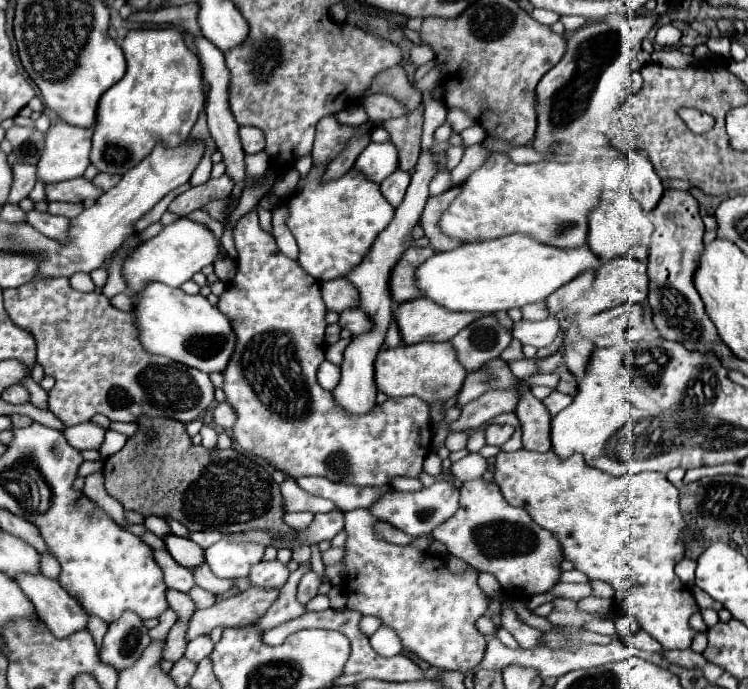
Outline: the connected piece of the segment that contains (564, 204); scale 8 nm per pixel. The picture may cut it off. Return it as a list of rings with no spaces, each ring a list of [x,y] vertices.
[[[493,153],[485,161],[485,165],[465,181],[459,197],[443,213],[441,229],[451,237],[463,239],[465,243],[495,239],[511,233],[527,233],[547,245],[555,245],[563,249],[579,247],[587,239],[589,211],[597,205],[597,199],[601,195],[601,185],[603,181],[601,181],[599,161],[585,161],[585,163],[539,161],[529,165],[517,165],[511,159],[507,159],[503,153]]]

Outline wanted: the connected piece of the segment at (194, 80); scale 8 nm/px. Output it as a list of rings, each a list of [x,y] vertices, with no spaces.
[[[133,29],[123,39],[121,49],[127,59],[127,73],[119,83],[115,83],[101,95],[101,101],[97,105],[97,121],[93,127],[93,149],[91,149],[91,165],[95,165],[99,173],[115,173],[115,175],[125,175],[129,169],[133,169],[153,151],[157,143],[163,143],[165,147],[171,149],[185,143],[205,103],[201,87],[201,65],[199,59],[187,49],[181,31]]]

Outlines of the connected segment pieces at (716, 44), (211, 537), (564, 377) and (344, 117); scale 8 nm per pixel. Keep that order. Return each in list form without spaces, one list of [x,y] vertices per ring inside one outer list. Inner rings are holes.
[[[709,37],[709,39],[705,41],[705,45],[709,47],[709,51],[711,51],[713,55],[721,55],[721,57],[725,57],[725,59],[731,57],[731,55],[729,55],[729,45],[731,45],[731,41],[729,41],[727,37]]]
[[[191,531],[191,533],[189,533],[189,539],[191,539],[191,541],[195,541],[199,547],[207,549],[209,545],[217,543],[217,541],[221,539],[221,535],[219,535],[219,533],[215,533],[215,531],[199,531],[199,533]]]
[[[557,369],[559,373],[559,383],[557,383],[557,391],[567,393],[567,395],[575,395],[577,391],[577,379],[573,373],[569,373],[567,369]]]
[[[353,107],[353,109],[341,111],[337,115],[337,119],[345,125],[361,125],[361,123],[367,121],[367,113],[363,113],[363,107]]]

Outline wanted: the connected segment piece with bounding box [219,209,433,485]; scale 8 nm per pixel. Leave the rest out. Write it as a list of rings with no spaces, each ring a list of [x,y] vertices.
[[[249,211],[245,213],[233,228],[233,237],[235,242],[235,248],[239,253],[239,259],[237,259],[237,275],[235,279],[227,285],[225,293],[219,297],[219,311],[223,315],[229,317],[233,329],[235,329],[235,337],[237,337],[237,343],[235,343],[235,353],[231,353],[231,361],[227,363],[227,369],[223,369],[223,391],[225,391],[225,401],[233,407],[235,415],[237,415],[237,421],[233,425],[233,440],[235,442],[237,450],[247,457],[253,457],[259,462],[273,463],[277,469],[283,469],[287,471],[291,477],[301,477],[301,475],[321,475],[321,477],[327,477],[331,481],[339,481],[339,483],[349,483],[349,485],[389,485],[389,479],[391,477],[419,477],[421,469],[423,469],[423,461],[425,461],[425,455],[429,455],[429,447],[431,447],[431,439],[433,439],[433,433],[431,433],[431,419],[429,419],[429,405],[419,399],[419,397],[395,397],[395,399],[389,399],[385,401],[383,405],[375,405],[371,409],[371,413],[367,415],[349,415],[345,413],[341,407],[335,405],[333,397],[331,397],[331,391],[325,391],[321,389],[321,385],[317,383],[317,369],[319,365],[325,361],[325,341],[323,341],[323,333],[325,333],[325,313],[327,313],[327,307],[321,299],[321,283],[313,277],[309,277],[297,261],[289,259],[287,255],[283,255],[275,243],[273,235],[265,233],[261,227],[259,227],[259,219],[257,219],[257,211]]]

